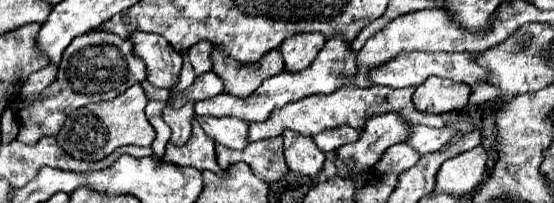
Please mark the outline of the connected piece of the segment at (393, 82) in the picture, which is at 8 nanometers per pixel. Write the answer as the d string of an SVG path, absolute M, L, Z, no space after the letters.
M403 52L397 58L375 66L369 70L369 82L371 84L383 84L391 88L405 88L405 86L419 86L423 84L429 76L441 76L449 78L453 82L465 82L469 86L475 86L479 82L485 82L483 78L487 76L483 68L479 68L473 62L473 56L469 52L453 52L453 54L443 54L443 52Z

